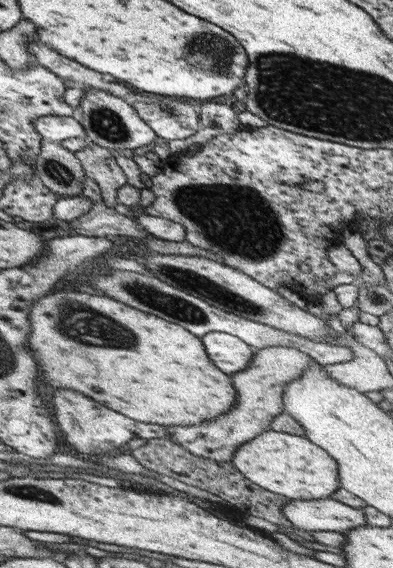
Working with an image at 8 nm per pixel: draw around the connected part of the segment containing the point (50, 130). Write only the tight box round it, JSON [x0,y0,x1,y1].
[32,116,94,146]

